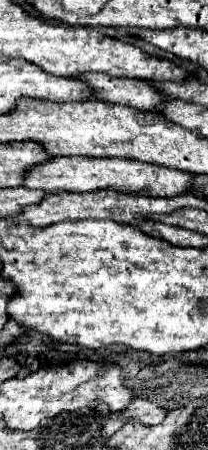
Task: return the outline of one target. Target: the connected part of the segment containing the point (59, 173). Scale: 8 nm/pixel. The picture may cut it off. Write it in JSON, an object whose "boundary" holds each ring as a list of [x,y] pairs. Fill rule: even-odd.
{"boundary":[[[55,157],[47,159],[39,165],[33,165],[25,177],[23,187],[43,189],[47,193],[61,191],[97,191],[97,189],[113,189],[119,193],[135,193],[147,197],[173,197],[187,193],[191,185],[191,173],[175,171],[151,163],[139,163],[131,159],[93,159],[93,157]]]}

